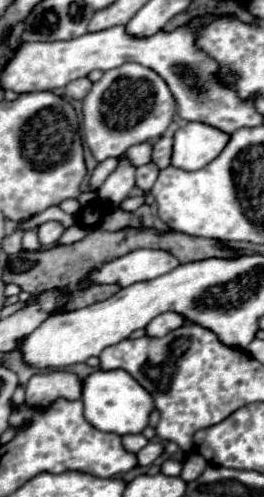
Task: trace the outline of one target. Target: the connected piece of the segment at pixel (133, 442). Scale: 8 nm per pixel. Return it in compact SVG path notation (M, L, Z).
M128 434L128 436L122 438L122 444L124 444L124 448L128 452L136 454L136 452L140 452L148 444L148 438L144 434Z

